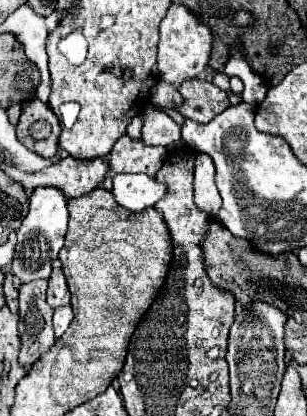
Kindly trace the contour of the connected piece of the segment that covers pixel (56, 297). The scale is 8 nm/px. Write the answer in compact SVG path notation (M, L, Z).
M52 269L50 281L48 281L48 305L54 309L62 305L70 305L70 291L62 269Z

